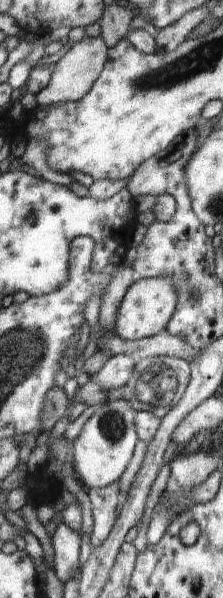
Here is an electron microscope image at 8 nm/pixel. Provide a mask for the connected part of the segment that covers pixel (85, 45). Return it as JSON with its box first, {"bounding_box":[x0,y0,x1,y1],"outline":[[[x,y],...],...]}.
{"bounding_box":[37,37,109,110],"outline":[[[84,37],[79,43],[63,56],[57,56],[54,59],[51,82],[47,84],[44,90],[37,93],[37,103],[43,106],[44,110],[56,102],[65,100],[77,101],[84,98],[93,88],[95,80],[99,78],[99,74],[103,72],[105,62],[109,56],[109,49],[105,46],[102,38]]]}

